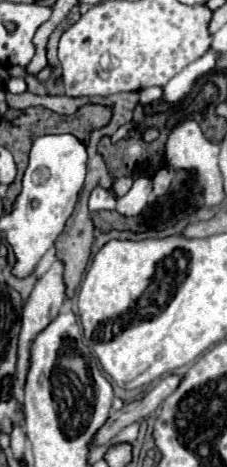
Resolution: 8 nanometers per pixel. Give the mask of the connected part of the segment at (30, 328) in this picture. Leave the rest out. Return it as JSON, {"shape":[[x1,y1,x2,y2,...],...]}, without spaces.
{"shape":[[55,261,49,271,37,279,25,307,23,307,23,329,19,335,19,361,17,361,17,379,19,385,25,383,25,373,29,367,29,343,33,341,33,335,43,331,61,311,67,289,63,281,65,265,63,261]]}

